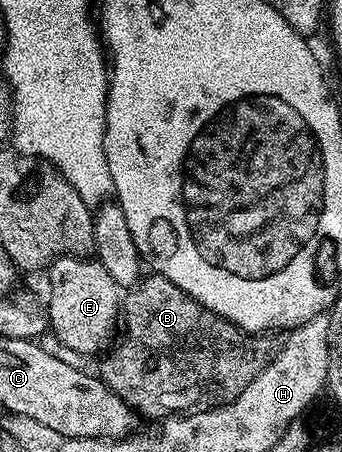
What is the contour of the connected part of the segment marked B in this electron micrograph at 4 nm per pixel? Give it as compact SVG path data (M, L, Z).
M155 274L145 275L127 289L122 300L122 332L123 328L120 345L107 353L109 356L101 362L98 376L141 417L164 418L169 414L188 414L195 408L203 410L229 404L266 370L278 351L278 344L272 341L271 335L243 332L238 325L206 310L193 296L178 290L170 278Z

